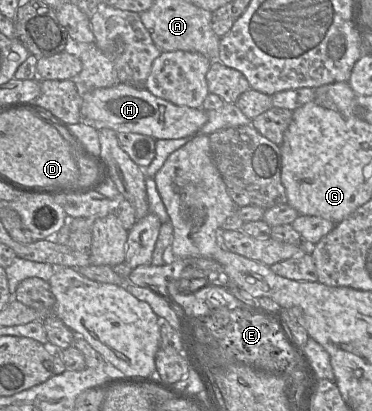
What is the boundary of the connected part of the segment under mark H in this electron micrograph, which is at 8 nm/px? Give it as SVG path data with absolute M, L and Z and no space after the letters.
M118 83L108 88L82 91L82 121L97 130L109 128L115 132L134 132L159 139L181 139L198 133L208 121L203 108L178 106L153 95L149 90Z

